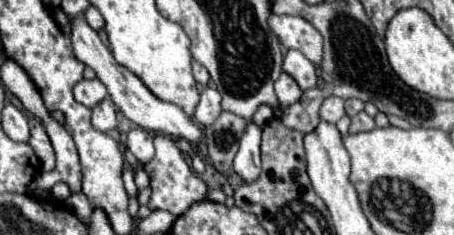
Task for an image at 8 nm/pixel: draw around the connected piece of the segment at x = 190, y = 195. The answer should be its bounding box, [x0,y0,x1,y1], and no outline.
[143,134,209,216]

